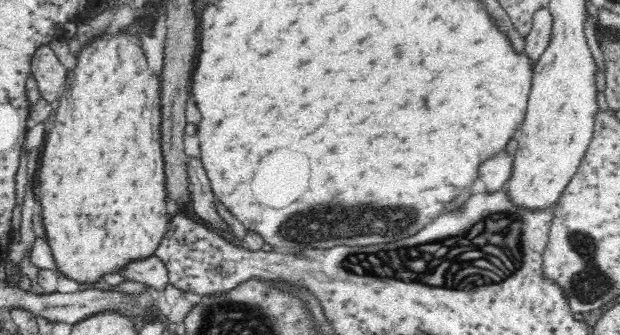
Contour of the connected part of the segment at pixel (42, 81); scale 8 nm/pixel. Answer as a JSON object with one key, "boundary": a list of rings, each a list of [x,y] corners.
{"boundary":[[[41,45],[33,54],[30,72],[39,88],[40,98],[56,105],[68,72],[49,45]]]}

